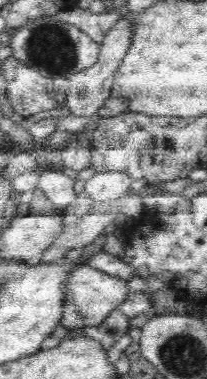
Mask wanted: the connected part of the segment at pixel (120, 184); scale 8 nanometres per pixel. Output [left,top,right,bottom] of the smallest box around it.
[85,171,134,201]

